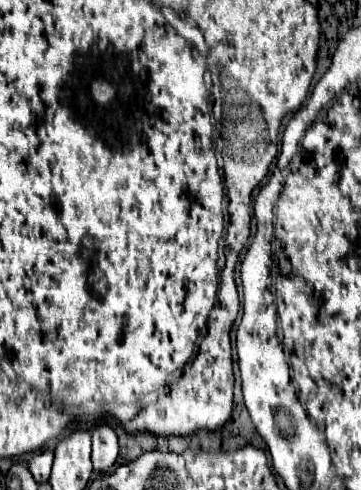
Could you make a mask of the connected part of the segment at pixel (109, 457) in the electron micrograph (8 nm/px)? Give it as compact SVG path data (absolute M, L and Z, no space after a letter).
M100 425L92 431L92 463L96 471L108 469L118 457L118 437L112 427Z

